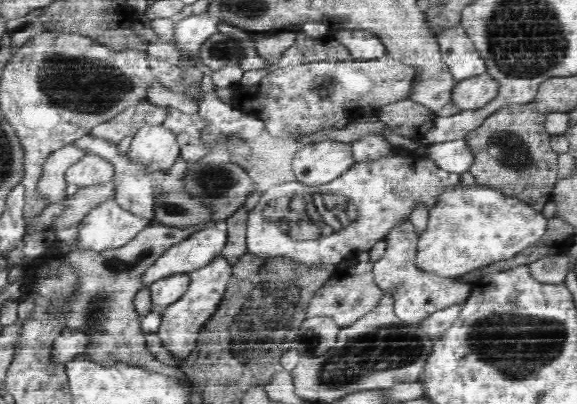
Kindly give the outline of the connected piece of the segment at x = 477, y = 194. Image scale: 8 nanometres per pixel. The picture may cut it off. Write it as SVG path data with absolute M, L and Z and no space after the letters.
M478 185L462 186L442 196L441 202L436 211L429 213L428 229L419 237L417 256L412 263L414 271L435 273L440 277L463 276L466 272L514 257L534 241L538 241L549 227L550 217L515 197L503 194L499 189Z

